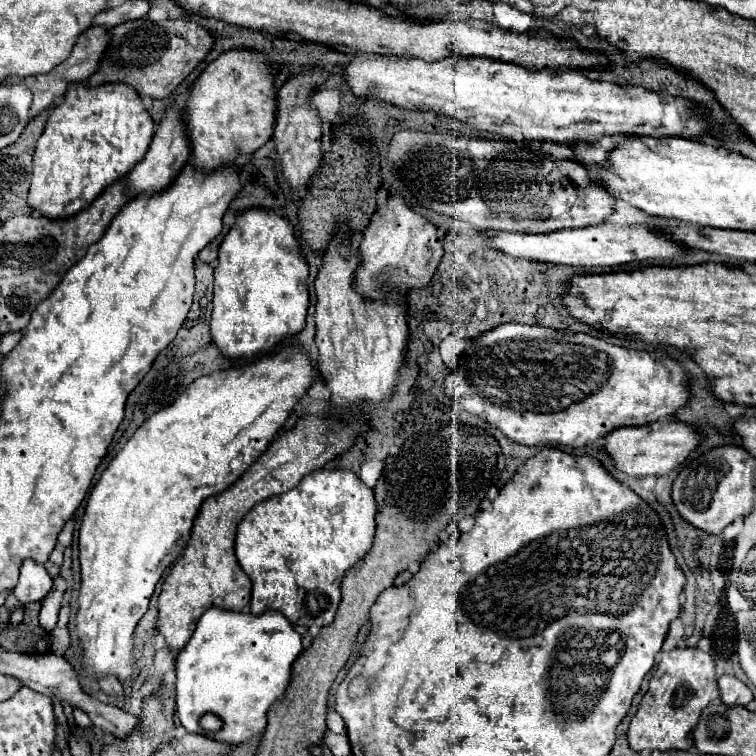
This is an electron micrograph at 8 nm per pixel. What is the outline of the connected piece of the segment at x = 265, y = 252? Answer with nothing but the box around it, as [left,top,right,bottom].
[210,210,308,358]

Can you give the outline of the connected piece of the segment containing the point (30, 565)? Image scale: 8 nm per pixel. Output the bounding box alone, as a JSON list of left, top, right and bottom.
[12,560,52,604]

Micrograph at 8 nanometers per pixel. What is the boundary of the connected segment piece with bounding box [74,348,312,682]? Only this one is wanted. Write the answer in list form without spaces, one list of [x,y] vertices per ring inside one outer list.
[[[286,348],[276,356],[264,356],[260,360],[256,360],[254,364],[246,364],[242,368],[230,368],[224,372],[216,372],[210,376],[202,376],[198,380],[194,380],[168,408],[158,410],[156,414],[152,414],[134,434],[132,438],[126,442],[126,446],[116,454],[116,458],[110,462],[110,466],[102,472],[98,484],[92,488],[88,504],[86,504],[86,512],[82,518],[82,526],[80,526],[80,568],[82,568],[82,578],[80,578],[80,590],[78,590],[78,610],[76,610],[76,622],[74,622],[74,630],[80,642],[80,674],[86,678],[102,678],[102,676],[114,676],[120,682],[126,682],[134,676],[134,630],[140,622],[140,618],[144,616],[144,612],[148,610],[148,602],[150,596],[154,594],[154,588],[158,584],[158,580],[162,578],[164,570],[178,558],[180,550],[184,544],[188,544],[190,540],[190,530],[194,524],[194,518],[202,506],[202,502],[210,496],[216,496],[220,492],[224,492],[224,488],[230,488],[244,472],[246,468],[256,462],[260,458],[260,454],[264,454],[264,450],[268,448],[270,440],[274,438],[274,434],[278,430],[282,430],[290,410],[294,408],[294,404],[306,394],[306,390],[312,384],[312,364],[308,360],[308,356],[300,350],[300,348]]]

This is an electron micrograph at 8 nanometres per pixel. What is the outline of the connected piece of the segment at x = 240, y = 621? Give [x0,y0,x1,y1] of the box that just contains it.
[176,608,302,746]

